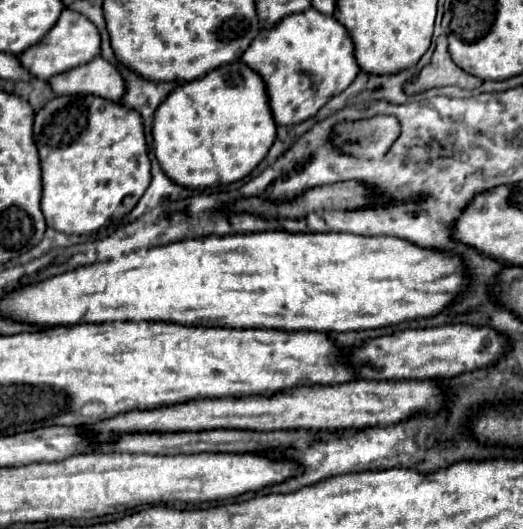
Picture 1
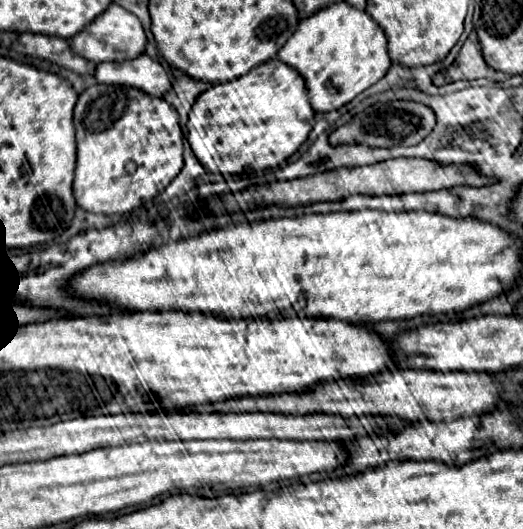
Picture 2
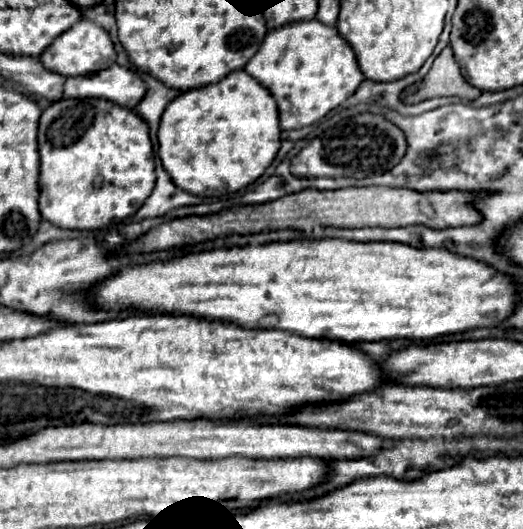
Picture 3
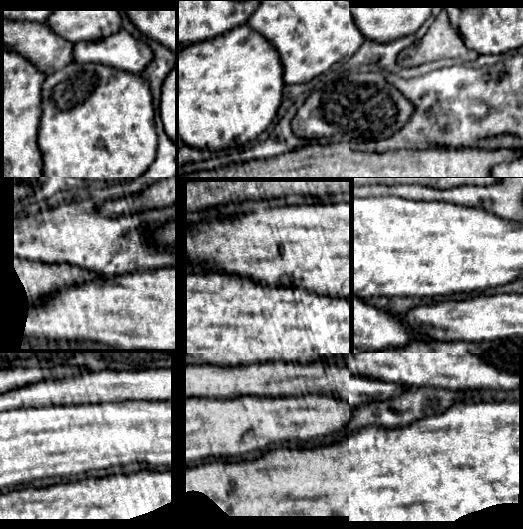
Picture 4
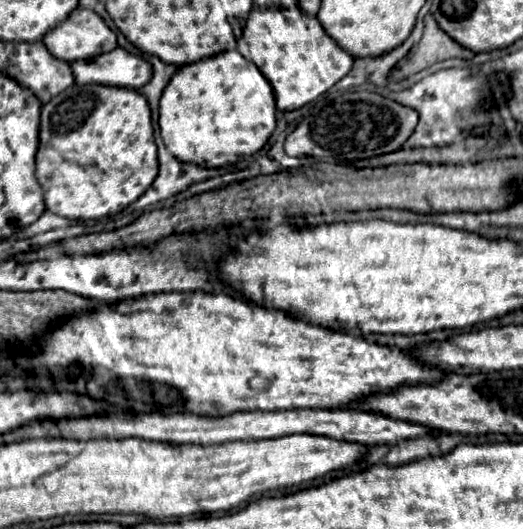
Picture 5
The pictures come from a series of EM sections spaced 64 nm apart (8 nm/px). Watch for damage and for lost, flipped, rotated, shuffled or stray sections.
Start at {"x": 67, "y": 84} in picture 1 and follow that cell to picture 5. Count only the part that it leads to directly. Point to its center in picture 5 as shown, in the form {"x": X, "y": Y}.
{"x": 118, "y": 68}

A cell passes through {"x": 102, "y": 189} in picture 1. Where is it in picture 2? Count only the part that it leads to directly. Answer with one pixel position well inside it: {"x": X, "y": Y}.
{"x": 126, "y": 162}

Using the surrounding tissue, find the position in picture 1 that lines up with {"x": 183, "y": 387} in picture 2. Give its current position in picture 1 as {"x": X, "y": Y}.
{"x": 147, "y": 392}

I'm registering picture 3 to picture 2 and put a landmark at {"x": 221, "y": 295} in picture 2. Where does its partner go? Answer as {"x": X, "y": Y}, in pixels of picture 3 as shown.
{"x": 187, "y": 305}

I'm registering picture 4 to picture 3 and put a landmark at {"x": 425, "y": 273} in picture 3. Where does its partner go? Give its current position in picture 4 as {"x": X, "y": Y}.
{"x": 428, "y": 229}

